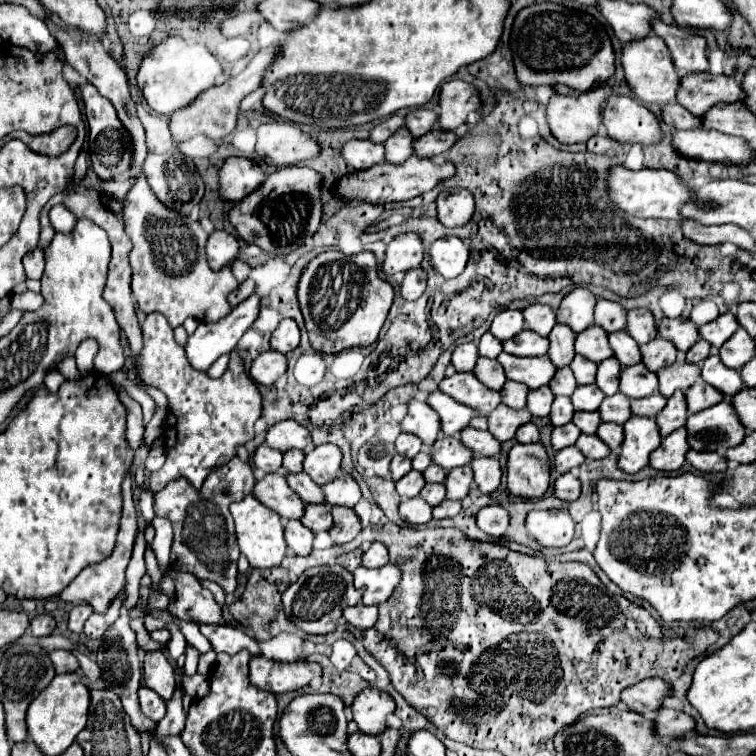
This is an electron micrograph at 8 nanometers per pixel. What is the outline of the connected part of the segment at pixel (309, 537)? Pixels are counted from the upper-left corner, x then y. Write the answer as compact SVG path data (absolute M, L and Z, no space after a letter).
M289 520L285 524L285 540L297 556L307 556L313 544L313 532L307 530L299 520Z

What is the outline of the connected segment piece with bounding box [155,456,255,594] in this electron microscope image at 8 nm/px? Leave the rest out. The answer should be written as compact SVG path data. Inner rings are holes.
M231 458L225 466L213 470L201 488L191 486L185 478L169 482L163 490L155 492L155 514L171 520L175 530L171 566L185 568L197 578L217 582L227 594L237 588L237 558L239 548L235 540L235 524L229 504L243 500L255 486L251 464Z

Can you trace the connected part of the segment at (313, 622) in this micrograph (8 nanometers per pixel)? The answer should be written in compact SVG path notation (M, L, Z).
M317 566L305 570L285 592L283 608L287 618L307 634L329 634L337 628L337 620L343 618L357 628L371 628L377 622L377 606L359 604L361 594L353 586L353 576L343 566Z

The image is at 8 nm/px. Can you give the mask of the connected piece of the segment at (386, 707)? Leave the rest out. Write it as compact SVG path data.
M367 686L357 694L351 710L353 720L361 732L379 734L387 728L385 720L395 710L395 700L387 692L381 692L375 686Z

